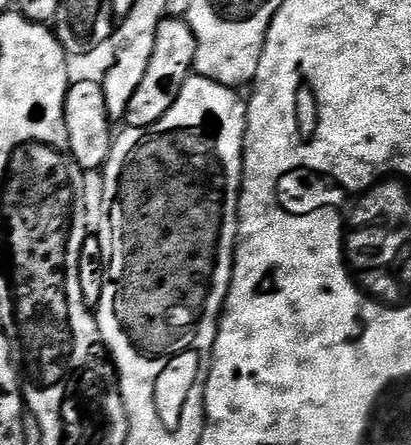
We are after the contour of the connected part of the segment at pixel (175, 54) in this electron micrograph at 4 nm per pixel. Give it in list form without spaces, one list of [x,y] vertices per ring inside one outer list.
[[[166,16],[159,23],[155,35],[155,51],[151,51],[151,63],[147,63],[147,75],[143,75],[143,83],[139,83],[135,95],[131,95],[131,103],[127,103],[123,121],[128,128],[146,129],[159,123],[159,119],[171,111],[175,99],[179,99],[179,91],[183,91],[183,83],[194,72],[196,50],[197,40],[188,20]]]

